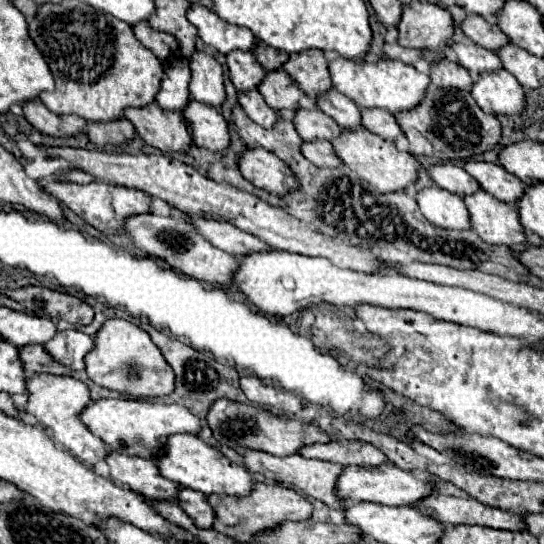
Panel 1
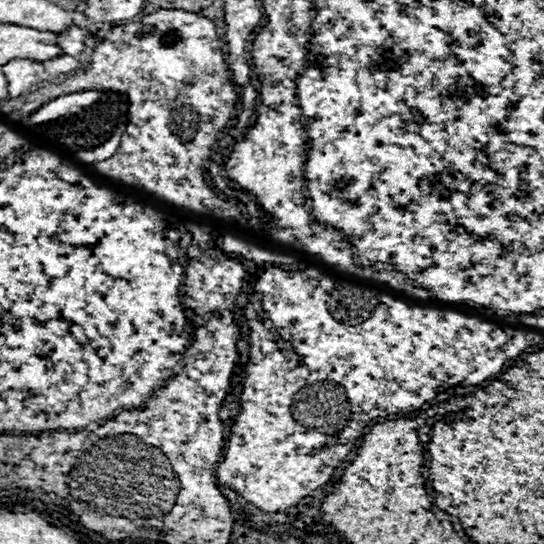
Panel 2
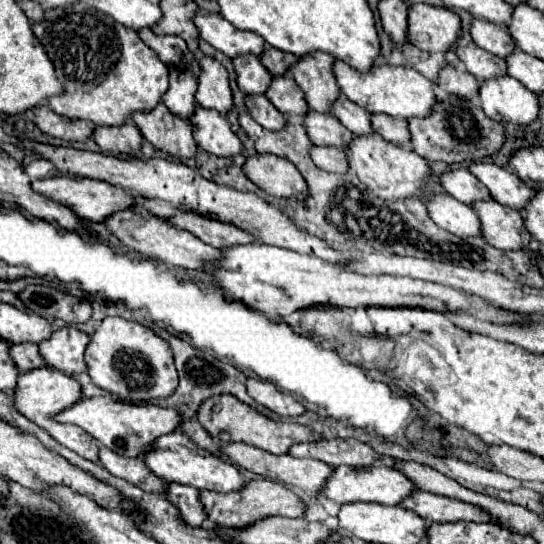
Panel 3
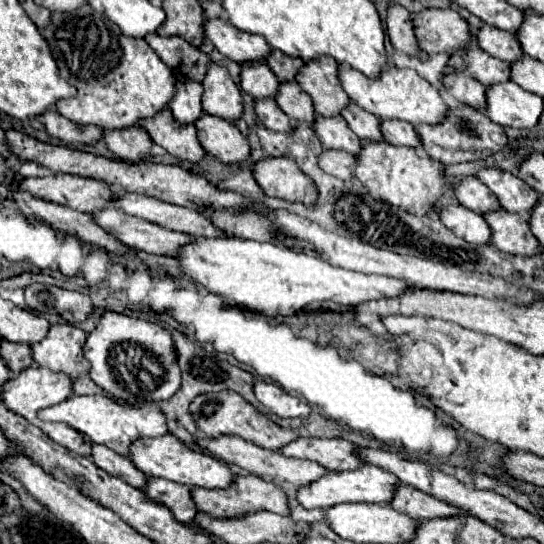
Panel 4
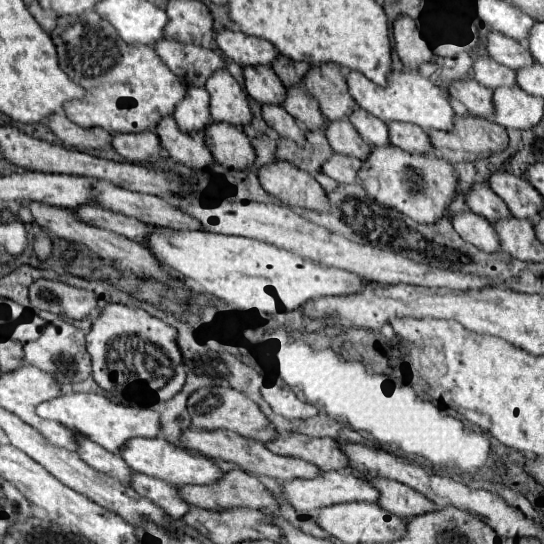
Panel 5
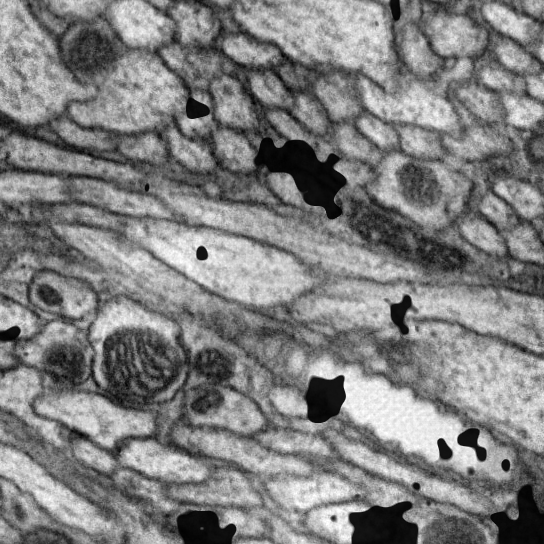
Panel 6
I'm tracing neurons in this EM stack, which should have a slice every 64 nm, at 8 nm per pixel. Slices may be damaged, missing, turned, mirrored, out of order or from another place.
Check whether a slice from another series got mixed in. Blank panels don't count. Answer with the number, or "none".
2

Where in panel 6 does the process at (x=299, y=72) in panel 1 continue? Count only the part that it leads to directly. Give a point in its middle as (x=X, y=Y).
(x=337, y=92)

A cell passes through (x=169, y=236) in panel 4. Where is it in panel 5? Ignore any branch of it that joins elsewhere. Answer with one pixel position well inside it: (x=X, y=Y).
(x=119, y=224)

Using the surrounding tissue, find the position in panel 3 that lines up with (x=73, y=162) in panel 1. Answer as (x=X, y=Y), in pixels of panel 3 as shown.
(x=73, y=162)

